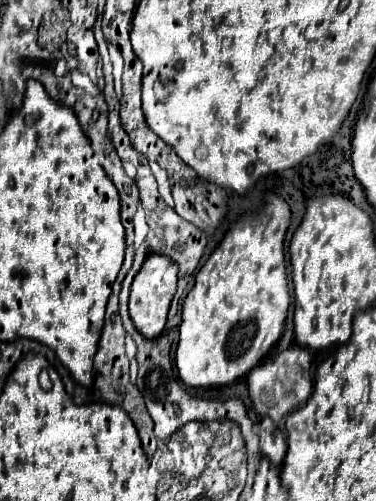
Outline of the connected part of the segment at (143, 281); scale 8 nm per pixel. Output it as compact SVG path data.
M160 254L146 256L130 288L130 318L138 328L138 332L142 332L142 336L160 336L160 332L164 330L170 300L176 292L176 282L178 282L178 266L170 262L170 258Z

